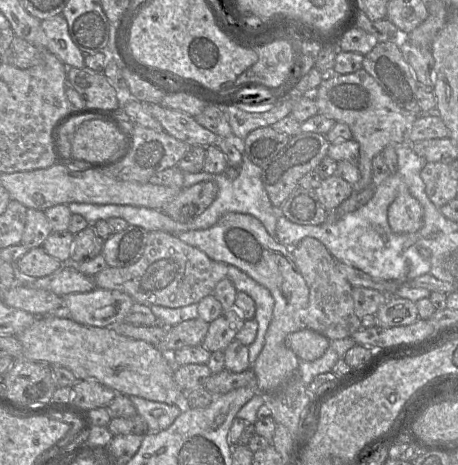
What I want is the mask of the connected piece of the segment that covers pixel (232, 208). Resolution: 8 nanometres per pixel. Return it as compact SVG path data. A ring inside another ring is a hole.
M237 138L237 148L242 153L242 163L239 167L239 174L235 179L229 179L223 174L210 174L205 171L199 173L183 172L184 188L202 181L214 181L218 185L218 195L211 205L192 222L181 223L186 225L186 231L204 230L215 225L218 220L226 213L236 212L249 214L257 218L265 227L267 232L274 237L276 233L278 209L276 209L263 186L261 179L262 168L254 164L244 153L243 139Z

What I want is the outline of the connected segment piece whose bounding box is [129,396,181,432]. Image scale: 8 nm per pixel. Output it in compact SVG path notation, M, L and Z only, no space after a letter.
M129 396L129 398L136 408L137 414L147 423L149 432L167 429L181 414L175 404L151 401L139 396Z

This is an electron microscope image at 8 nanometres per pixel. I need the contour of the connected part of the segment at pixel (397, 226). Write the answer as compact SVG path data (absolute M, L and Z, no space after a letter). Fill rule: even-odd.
M404 182L398 186L397 196L389 206L388 223L396 234L415 233L423 226L423 209Z

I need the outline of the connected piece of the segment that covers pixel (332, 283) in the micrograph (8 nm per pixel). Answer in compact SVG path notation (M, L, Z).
M305 237L292 250L292 256L308 289L309 301L305 309L306 328L312 329L330 341L351 337L361 326L361 319L354 312L352 286L339 271L338 261L316 238Z

